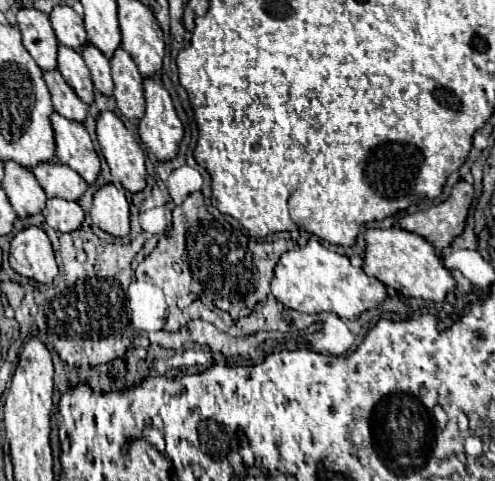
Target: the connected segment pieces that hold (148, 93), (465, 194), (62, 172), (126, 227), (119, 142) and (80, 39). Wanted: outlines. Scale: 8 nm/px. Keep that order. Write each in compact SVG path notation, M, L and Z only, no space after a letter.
M144 79L146 113L140 119L138 135L158 161L172 161L184 137L182 121L176 115L168 91L158 79Z
M458 181L444 203L406 215L400 219L398 225L406 231L418 233L436 249L444 249L464 231L472 197L472 183Z
M52 161L48 165L36 165L32 173L36 175L40 187L48 197L78 201L88 189L86 181L76 171L68 169L66 165L60 165L58 161Z
M112 183L102 187L94 195L94 205L90 209L94 225L112 237L126 237L130 233L130 213L126 195L120 193Z
M110 111L98 115L96 133L114 181L118 181L132 195L140 193L146 187L148 173L144 165L144 151L134 135Z
M56 7L50 13L50 23L58 37L58 43L62 43L78 53L88 45L84 21L72 7Z

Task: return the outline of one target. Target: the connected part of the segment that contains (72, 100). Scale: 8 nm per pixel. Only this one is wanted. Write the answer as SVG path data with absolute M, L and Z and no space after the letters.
M48 71L48 73L44 73L44 81L46 81L48 89L50 89L56 113L60 113L62 117L66 117L70 121L84 123L88 105L84 105L84 101L80 101L76 97L76 93L72 93L70 85L60 77L60 71Z

